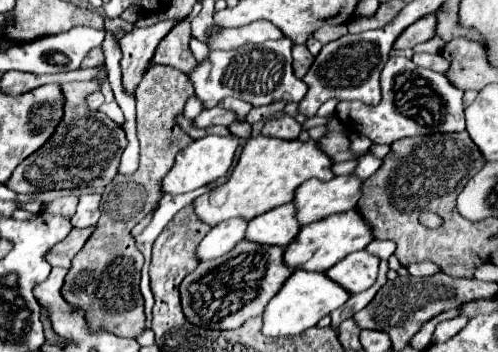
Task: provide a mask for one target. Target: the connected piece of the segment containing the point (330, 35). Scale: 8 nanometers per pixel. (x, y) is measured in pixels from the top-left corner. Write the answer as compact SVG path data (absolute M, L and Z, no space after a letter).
M325 24L313 33L313 37L322 44L339 39L348 33L347 24L329 25Z

